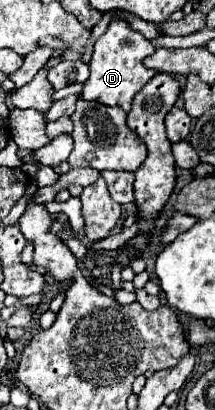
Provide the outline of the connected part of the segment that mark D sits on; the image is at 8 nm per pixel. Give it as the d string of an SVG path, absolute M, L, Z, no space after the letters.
M113 19L109 23L107 31L95 41L95 51L89 61L91 75L83 83L83 99L99 101L105 105L117 105L123 111L129 111L133 97L155 75L155 71L151 71L143 65L143 59L151 53L155 53L155 47L151 45L149 39L145 39L139 31L131 29L125 19Z

